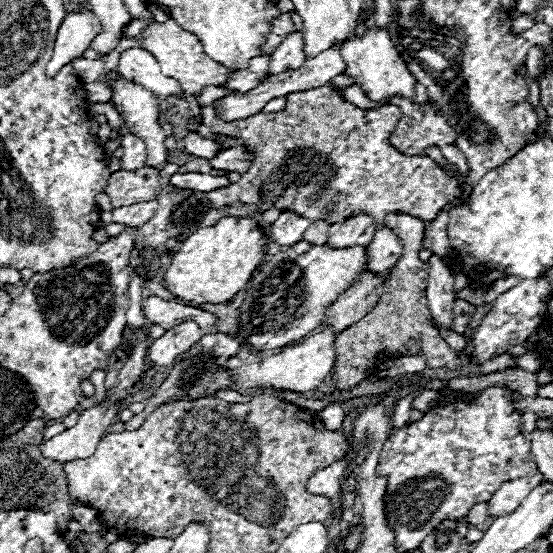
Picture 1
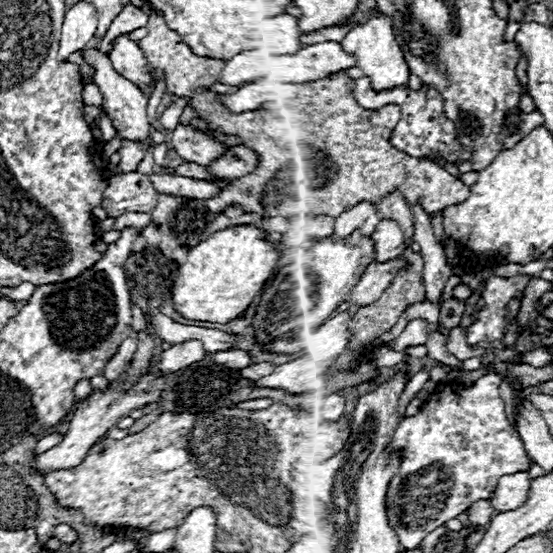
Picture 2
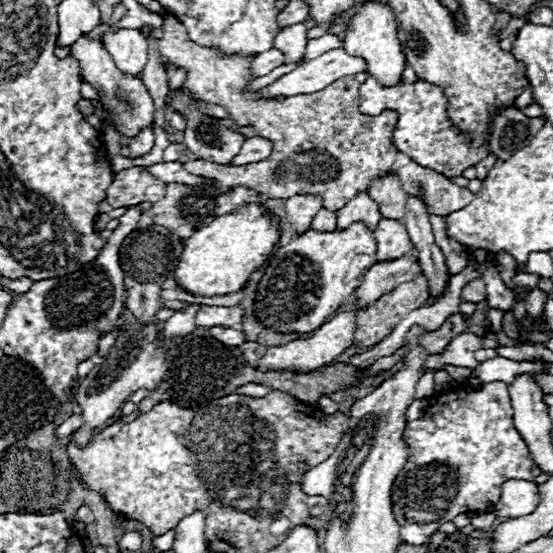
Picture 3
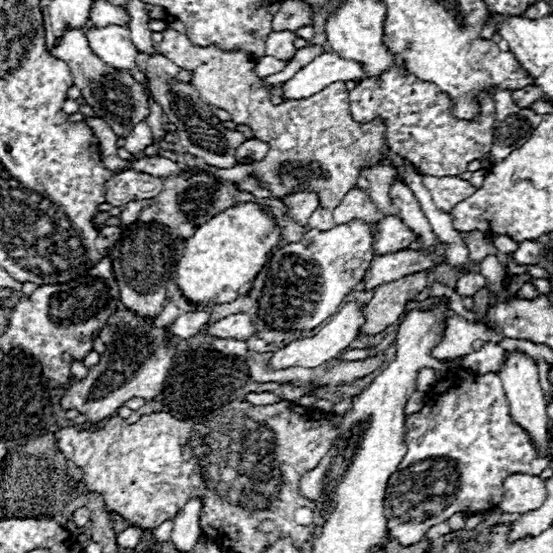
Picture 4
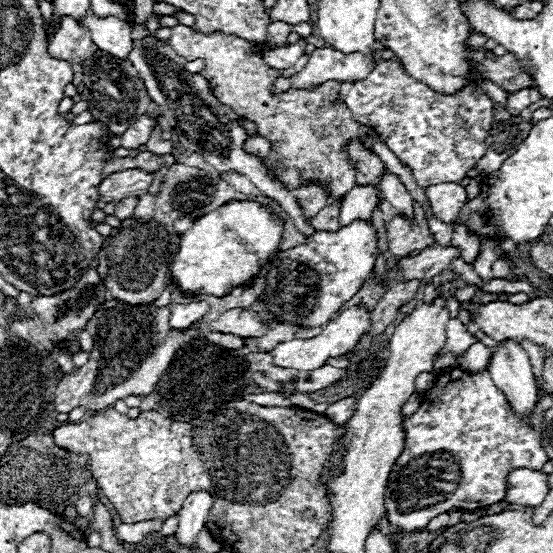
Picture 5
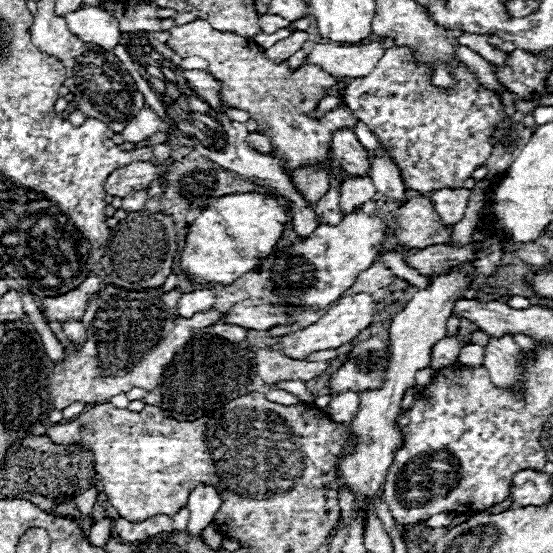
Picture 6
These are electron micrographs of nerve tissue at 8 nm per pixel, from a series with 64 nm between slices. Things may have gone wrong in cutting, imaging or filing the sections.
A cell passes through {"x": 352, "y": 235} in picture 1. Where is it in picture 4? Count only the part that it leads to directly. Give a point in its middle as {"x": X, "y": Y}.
{"x": 356, "y": 206}

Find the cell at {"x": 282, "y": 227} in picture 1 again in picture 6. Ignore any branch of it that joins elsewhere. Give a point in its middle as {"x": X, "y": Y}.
{"x": 313, "y": 183}

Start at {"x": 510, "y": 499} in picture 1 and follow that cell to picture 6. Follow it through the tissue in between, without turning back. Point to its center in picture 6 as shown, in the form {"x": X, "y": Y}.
{"x": 530, "y": 489}

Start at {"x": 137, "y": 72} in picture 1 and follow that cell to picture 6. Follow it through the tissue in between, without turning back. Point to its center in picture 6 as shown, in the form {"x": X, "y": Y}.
{"x": 91, "y": 24}

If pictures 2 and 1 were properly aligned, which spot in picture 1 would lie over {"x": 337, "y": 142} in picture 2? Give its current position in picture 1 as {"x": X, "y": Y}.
{"x": 336, "y": 144}

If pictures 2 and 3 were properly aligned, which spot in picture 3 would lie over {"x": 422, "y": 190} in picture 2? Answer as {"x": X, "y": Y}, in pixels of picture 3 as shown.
{"x": 422, "y": 192}

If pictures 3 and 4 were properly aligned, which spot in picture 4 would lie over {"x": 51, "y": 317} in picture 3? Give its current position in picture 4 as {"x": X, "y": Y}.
{"x": 53, "y": 318}

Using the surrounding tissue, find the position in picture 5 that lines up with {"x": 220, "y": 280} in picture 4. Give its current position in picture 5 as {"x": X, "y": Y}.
{"x": 214, "y": 278}

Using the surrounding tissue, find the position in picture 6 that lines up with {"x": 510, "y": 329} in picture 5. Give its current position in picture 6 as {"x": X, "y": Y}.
{"x": 514, "y": 333}

